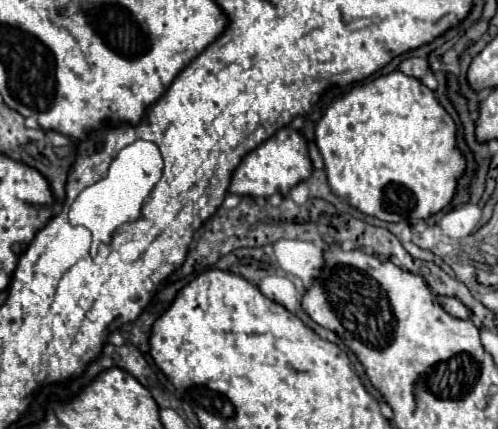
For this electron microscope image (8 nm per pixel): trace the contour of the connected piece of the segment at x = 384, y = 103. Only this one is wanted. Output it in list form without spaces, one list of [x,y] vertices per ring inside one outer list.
[[[401,71],[381,75],[335,97],[317,123],[315,143],[319,151],[323,151],[331,191],[361,213],[389,223],[399,223],[399,219],[429,219],[437,215],[453,201],[459,177],[467,169],[467,161],[457,147],[457,127],[451,115],[441,107],[429,87]]]

